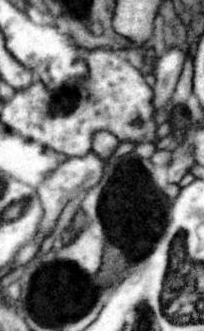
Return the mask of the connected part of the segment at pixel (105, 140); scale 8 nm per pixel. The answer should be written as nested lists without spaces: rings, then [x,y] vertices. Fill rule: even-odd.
[[[97,134],[97,138],[93,138],[93,152],[103,160],[111,158],[113,152],[117,150],[117,146],[119,146],[119,142],[117,142],[117,138],[113,138],[113,134]]]

